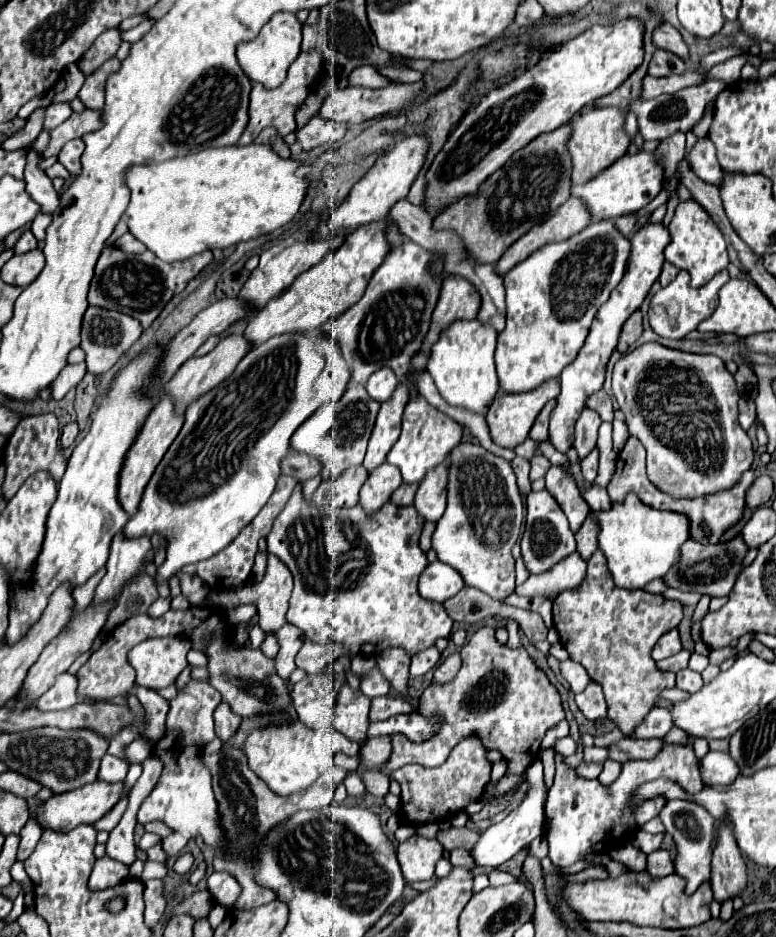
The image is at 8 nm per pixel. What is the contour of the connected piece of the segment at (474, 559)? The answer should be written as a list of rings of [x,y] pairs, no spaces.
[[[462,441],[448,455],[448,505],[436,523],[432,549],[438,559],[460,571],[466,585],[504,599],[514,593],[512,545],[522,533],[524,503],[510,461],[478,443]]]

